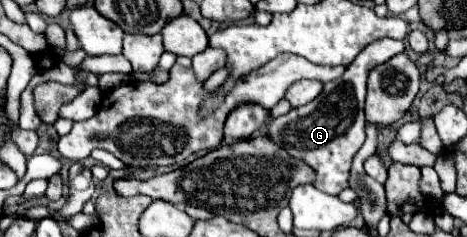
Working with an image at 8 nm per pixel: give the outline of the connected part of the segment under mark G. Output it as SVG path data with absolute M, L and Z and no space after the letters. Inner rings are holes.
M379 39L367 45L355 61L347 67L341 79L335 79L325 85L323 93L311 101L309 105L301 105L291 109L287 115L273 119L267 127L267 137L283 147L293 157L307 161L317 173L315 187L329 195L339 195L347 187L349 169L355 153L361 149L365 141L365 115L363 101L367 91L367 75L373 67L389 61L391 57L405 51L405 43L399 39Z

